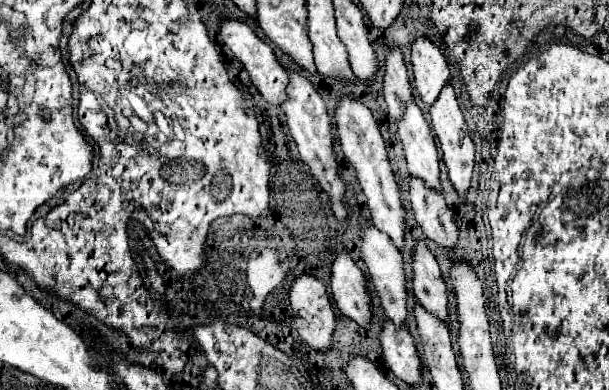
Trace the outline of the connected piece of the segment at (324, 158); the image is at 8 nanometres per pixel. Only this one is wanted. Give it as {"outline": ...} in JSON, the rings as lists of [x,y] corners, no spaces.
{"outline":[[[288,70],[288,76],[290,76],[290,82],[286,86],[288,98],[280,104],[282,112],[286,114],[288,130],[294,138],[294,142],[298,144],[302,160],[310,166],[312,174],[318,178],[322,188],[328,192],[336,218],[340,222],[344,222],[344,218],[348,214],[342,204],[342,194],[344,194],[346,184],[342,180],[338,180],[338,164],[336,164],[336,156],[332,152],[332,126],[330,126],[330,118],[326,112],[326,104],[322,102],[318,90],[314,88],[314,84],[308,80],[308,76],[302,70]]]}

